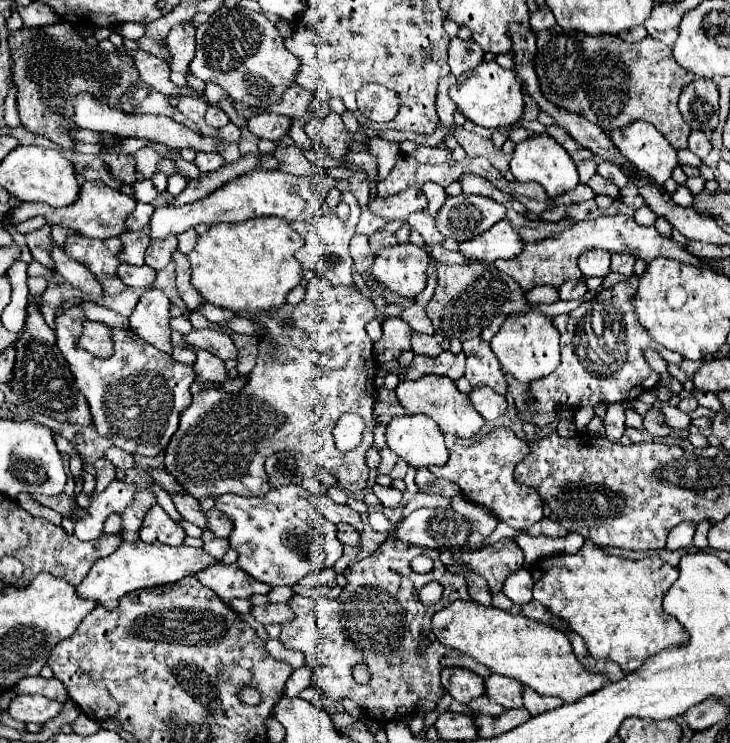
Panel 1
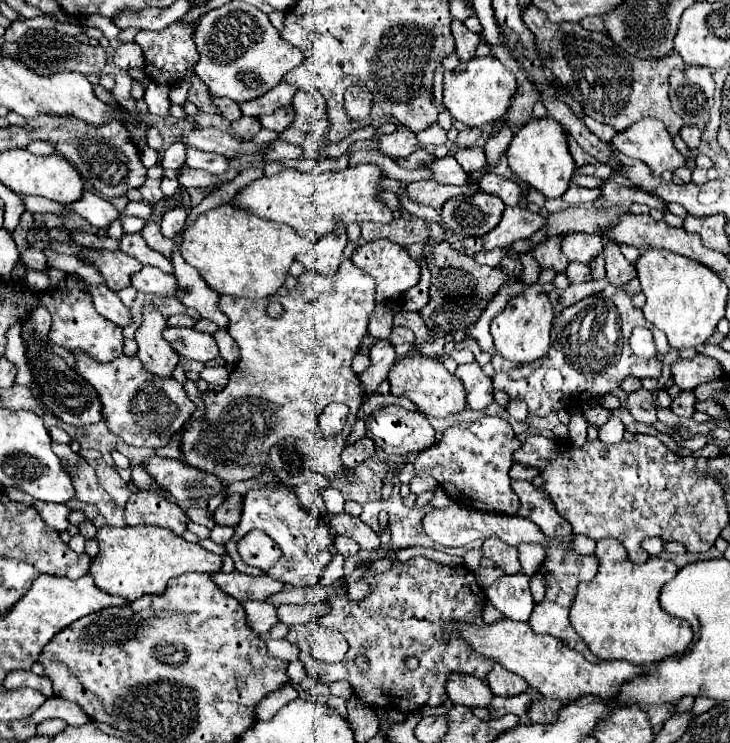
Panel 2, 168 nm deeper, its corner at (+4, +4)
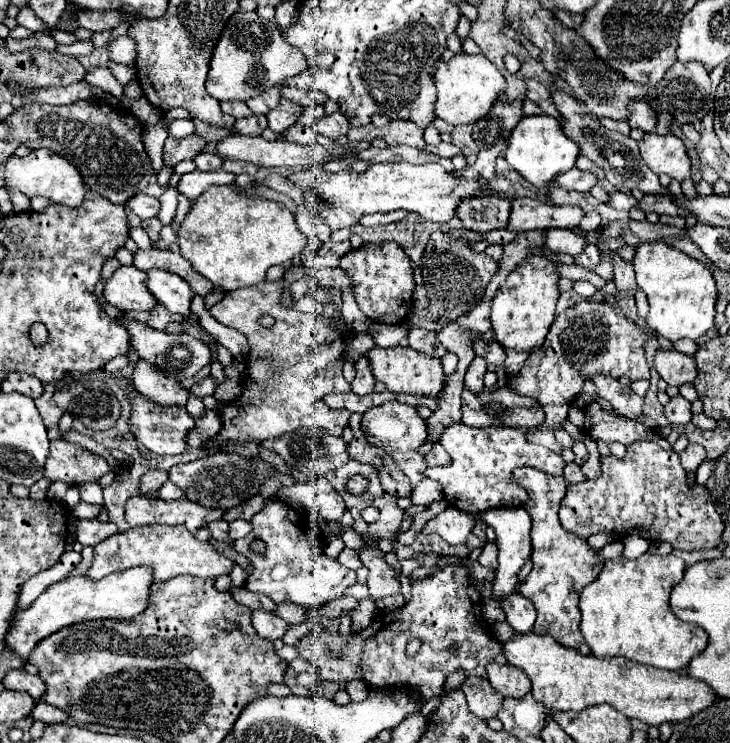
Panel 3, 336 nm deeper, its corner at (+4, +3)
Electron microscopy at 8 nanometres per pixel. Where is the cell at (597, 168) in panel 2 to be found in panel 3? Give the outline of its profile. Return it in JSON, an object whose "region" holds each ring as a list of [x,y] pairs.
{"region":[[[572,168],[572,170],[564,172],[564,174],[560,174],[560,176],[556,178],[556,184],[558,184],[560,188],[564,188],[564,190],[590,192],[590,188],[592,188],[594,184],[598,184],[598,180],[596,180],[596,176],[592,176],[590,172],[580,172],[580,170]]]}

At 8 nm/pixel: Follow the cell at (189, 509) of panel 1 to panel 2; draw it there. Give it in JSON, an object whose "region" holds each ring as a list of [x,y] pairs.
{"region":[[[192,507],[192,509],[188,509],[186,513],[188,513],[190,519],[192,519],[194,523],[198,523],[198,525],[204,525],[204,527],[208,527],[208,529],[212,529],[212,527],[216,525],[210,511],[204,511],[204,509],[200,509],[200,507]]]}

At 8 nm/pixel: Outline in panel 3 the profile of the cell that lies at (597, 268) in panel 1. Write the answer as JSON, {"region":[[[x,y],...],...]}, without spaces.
{"region":[[[552,228],[546,232],[546,248],[550,252],[564,252],[570,256],[578,256],[586,246],[586,240],[582,236],[576,236],[570,230],[558,230]]]}

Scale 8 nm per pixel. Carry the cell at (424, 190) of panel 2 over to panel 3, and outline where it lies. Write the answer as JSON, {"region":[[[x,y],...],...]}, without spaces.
{"region":[[[522,102],[494,104],[492,112],[474,124],[474,140],[480,148],[474,164],[464,170],[453,172],[457,177],[466,179],[484,178],[490,180],[496,174],[496,158],[506,150],[508,136],[522,120]]]}

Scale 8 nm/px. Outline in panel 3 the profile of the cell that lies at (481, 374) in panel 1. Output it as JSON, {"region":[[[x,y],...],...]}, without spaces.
{"region":[[[582,300],[576,306],[564,310],[562,314],[556,316],[544,344],[530,352],[528,360],[524,362],[524,366],[518,374],[512,374],[512,376],[506,378],[506,388],[510,388],[512,392],[516,392],[520,396],[534,398],[538,404],[544,406],[544,404],[570,404],[570,402],[574,402],[574,398],[582,392],[584,382],[590,380],[596,374],[604,374],[604,376],[612,376],[612,378],[628,376],[630,380],[650,378],[650,366],[646,364],[642,344],[648,338],[654,338],[654,336],[656,334],[652,334],[650,330],[642,330],[640,326],[636,326],[626,316],[620,316],[616,312],[616,308],[608,302]]]}

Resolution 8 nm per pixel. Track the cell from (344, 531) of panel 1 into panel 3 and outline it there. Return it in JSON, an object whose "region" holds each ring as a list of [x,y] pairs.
{"region":[[[344,548],[344,550],[340,552],[338,560],[340,560],[344,566],[352,568],[352,570],[358,570],[358,568],[362,566],[362,562],[360,562],[360,558],[358,558],[358,552],[352,550],[352,548]]]}

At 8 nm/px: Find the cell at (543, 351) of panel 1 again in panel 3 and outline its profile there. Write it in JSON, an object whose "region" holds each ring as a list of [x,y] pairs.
{"region":[[[540,256],[528,258],[516,268],[492,300],[492,330],[496,342],[518,352],[532,352],[542,346],[550,324],[554,322],[554,308],[558,300],[558,274],[554,266]]]}

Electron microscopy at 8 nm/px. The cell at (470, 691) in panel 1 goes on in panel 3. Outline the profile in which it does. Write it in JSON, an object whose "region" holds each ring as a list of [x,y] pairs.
{"region":[[[466,678],[460,690],[466,694],[468,708],[480,718],[492,718],[502,708],[502,696],[488,684],[486,678]]]}

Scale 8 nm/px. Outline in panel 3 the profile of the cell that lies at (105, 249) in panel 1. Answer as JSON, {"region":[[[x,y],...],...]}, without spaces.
{"region":[[[120,266],[106,282],[104,298],[124,312],[128,310],[148,312],[156,304],[156,300],[152,300],[152,294],[144,288],[144,276],[146,272],[140,272],[134,266]]]}

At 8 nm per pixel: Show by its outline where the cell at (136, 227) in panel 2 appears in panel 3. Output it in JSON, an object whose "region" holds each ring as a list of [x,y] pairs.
{"region":[[[136,226],[136,228],[130,228],[130,238],[138,244],[138,248],[150,248],[152,242],[148,240],[148,234],[144,232],[142,226]]]}

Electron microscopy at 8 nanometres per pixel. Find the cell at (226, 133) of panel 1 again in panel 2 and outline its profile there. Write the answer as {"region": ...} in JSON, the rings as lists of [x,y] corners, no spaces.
{"region":[[[242,117],[232,123],[232,131],[242,139],[252,139],[260,129],[262,129],[262,125],[256,117]]]}

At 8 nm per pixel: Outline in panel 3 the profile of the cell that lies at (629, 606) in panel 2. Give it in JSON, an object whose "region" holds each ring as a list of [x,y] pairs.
{"region":[[[644,554],[636,560],[608,560],[600,576],[588,584],[580,594],[580,632],[598,658],[624,656],[632,662],[646,666],[682,670],[702,648],[708,636],[696,626],[678,620],[670,606],[668,596],[684,576],[684,560],[674,554],[652,556]]]}

